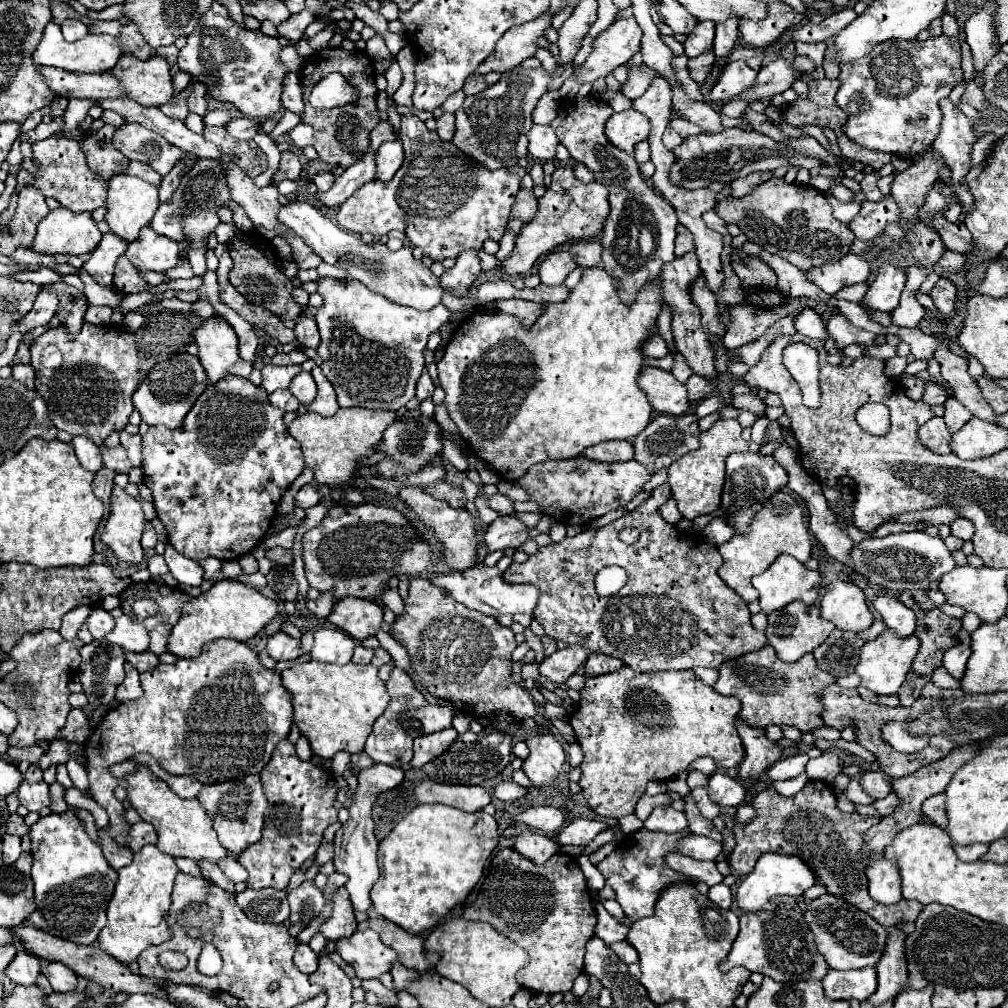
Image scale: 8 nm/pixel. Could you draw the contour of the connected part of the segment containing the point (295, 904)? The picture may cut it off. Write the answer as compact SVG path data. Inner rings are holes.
M304 881L298 889L290 891L288 893L288 903L290 903L288 921L292 925L302 923L304 927L308 927L310 921L320 917L320 913L324 911L322 891L312 881Z

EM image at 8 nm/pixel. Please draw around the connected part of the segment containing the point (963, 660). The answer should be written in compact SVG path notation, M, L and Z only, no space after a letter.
M958 643L956 647L948 649L944 653L944 667L948 669L948 673L954 677L954 679L962 679L964 677L964 671L966 671L966 663L968 663L968 657L970 657L970 647Z

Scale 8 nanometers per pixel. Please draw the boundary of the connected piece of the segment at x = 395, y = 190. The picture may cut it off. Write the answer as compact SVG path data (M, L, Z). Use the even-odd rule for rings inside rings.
M402 115L400 137L404 143L406 157L394 179L388 183L374 179L354 191L354 195L339 208L338 224L352 233L372 233L376 237L384 237L388 231L398 229L408 237L412 247L424 249L424 255L432 261L458 257L458 253L466 249L480 249L486 239L500 241L506 231L504 227L510 217L510 207L514 205L514 197L520 189L520 179L526 175L526 169L514 165L496 171L486 171L480 165L474 165L474 161L460 153L452 143L440 141L438 133L428 131L424 121L416 115Z

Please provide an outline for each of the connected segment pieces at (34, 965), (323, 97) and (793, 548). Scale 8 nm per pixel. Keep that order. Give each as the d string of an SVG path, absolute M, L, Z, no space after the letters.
M18 949L18 957L14 957L10 969L6 969L6 975L16 985L34 985L38 973L40 973L40 959L32 953L26 953L24 949Z
M330 73L314 85L314 89L310 93L310 105L316 109L332 109L332 107L354 101L354 97L356 97L356 93L344 81L344 77L338 73Z
M780 491L754 515L754 521L750 523L750 533L746 537L732 537L724 545L720 545L718 551L724 557L724 563L718 569L720 579L728 587L732 587L746 603L750 603L758 597L758 591L750 583L752 577L766 571L770 563L776 561L776 557L786 553L796 557L800 563L806 563L810 559L812 541L808 527L804 525L804 511L790 493Z

